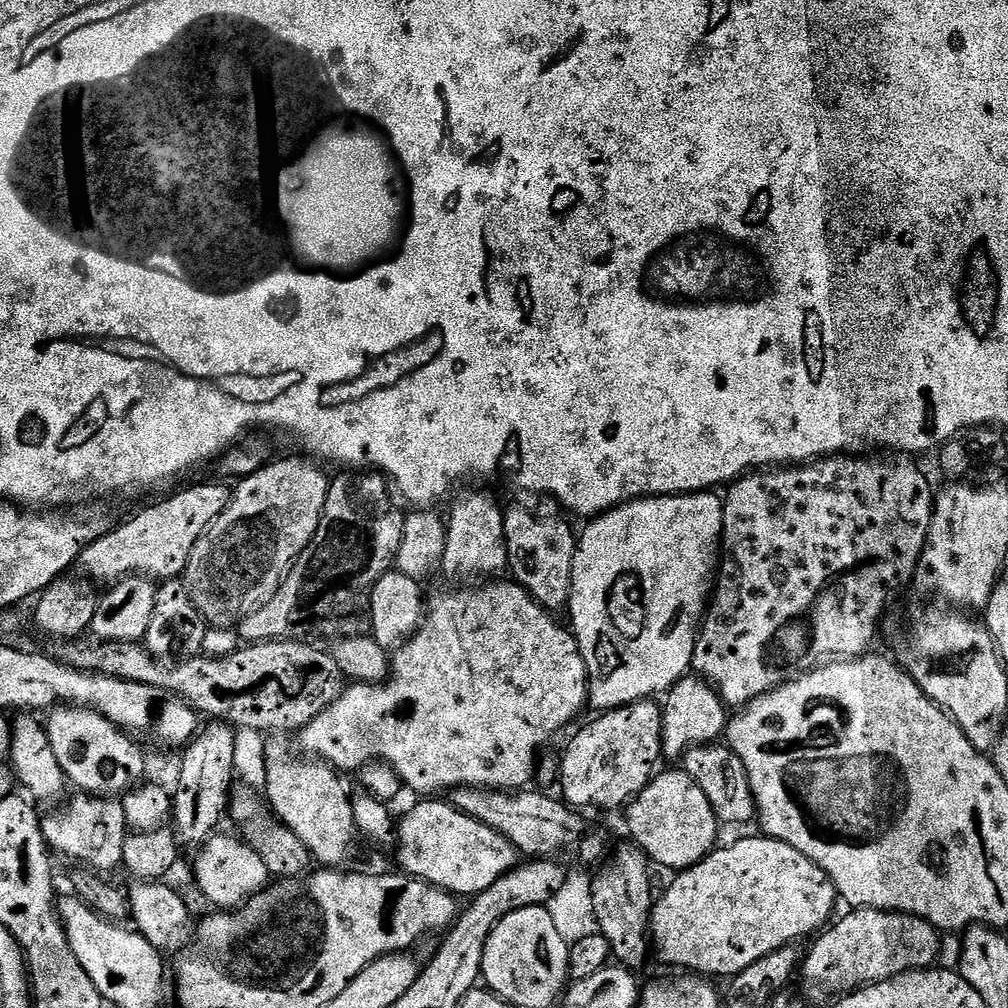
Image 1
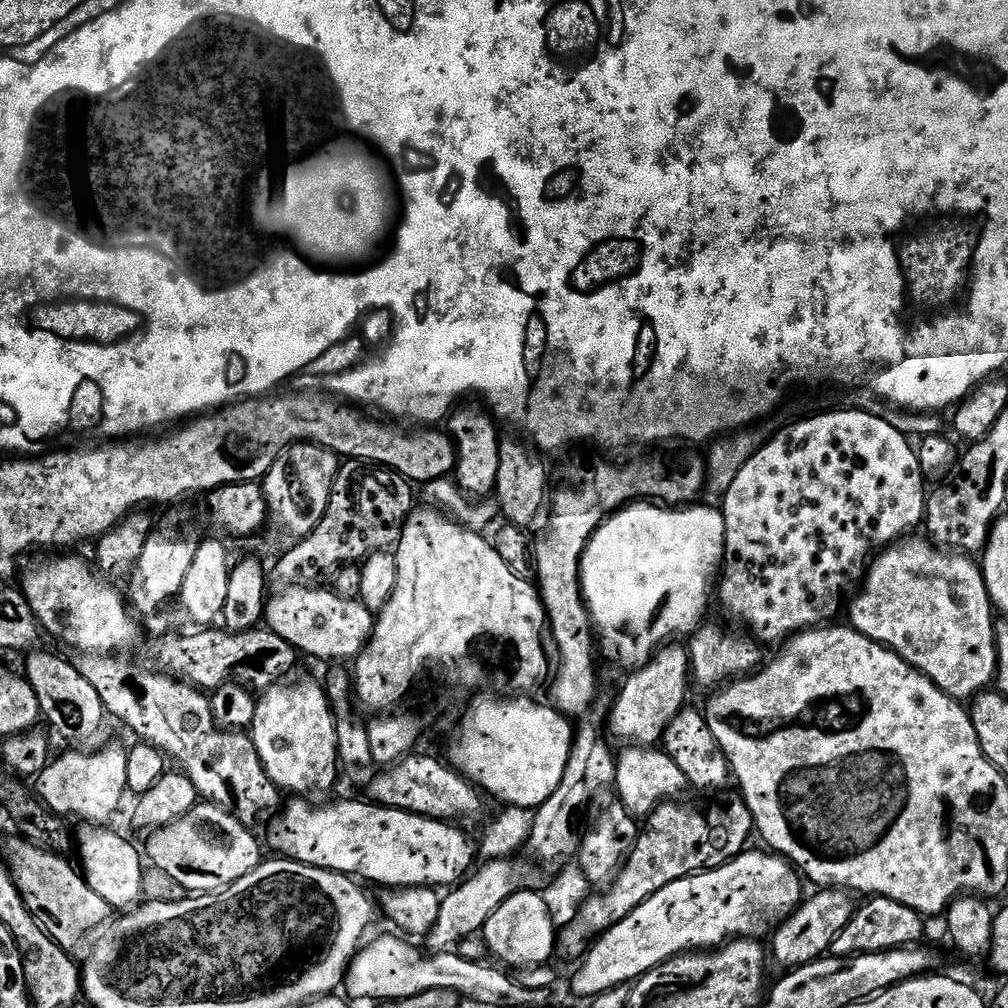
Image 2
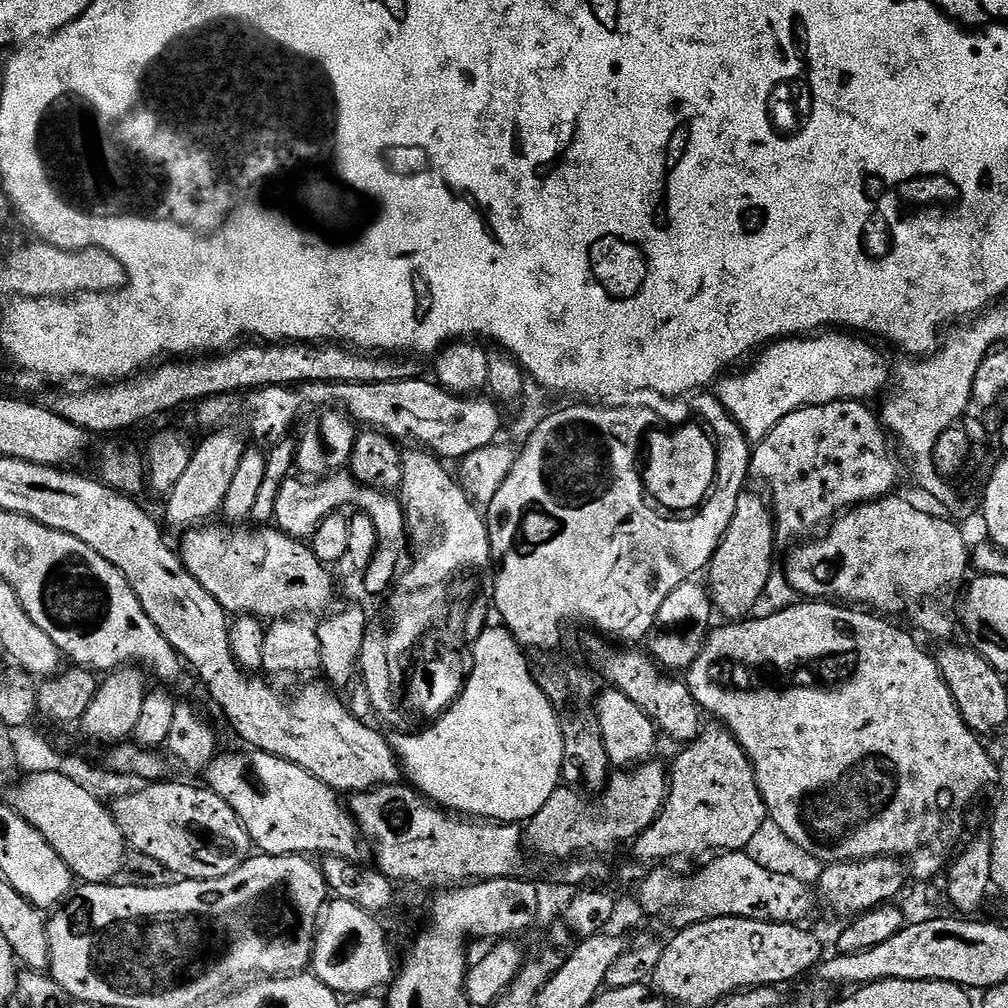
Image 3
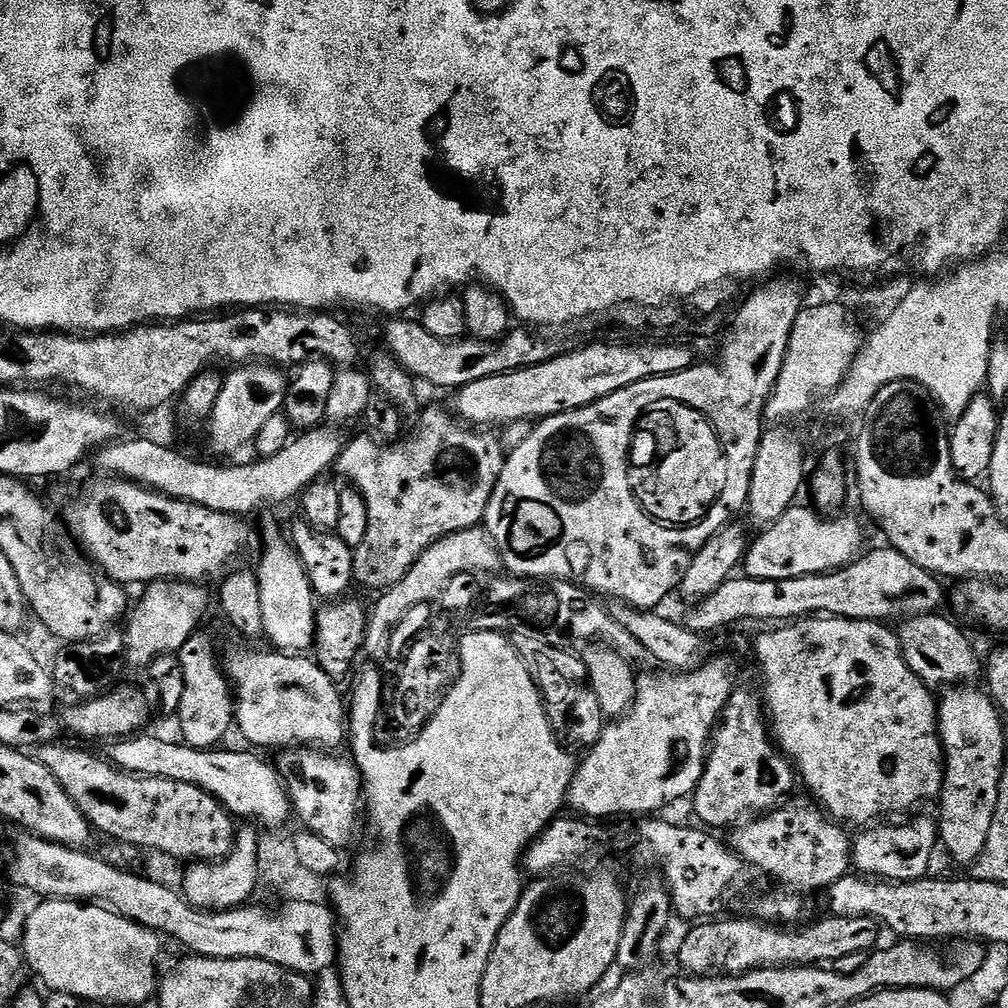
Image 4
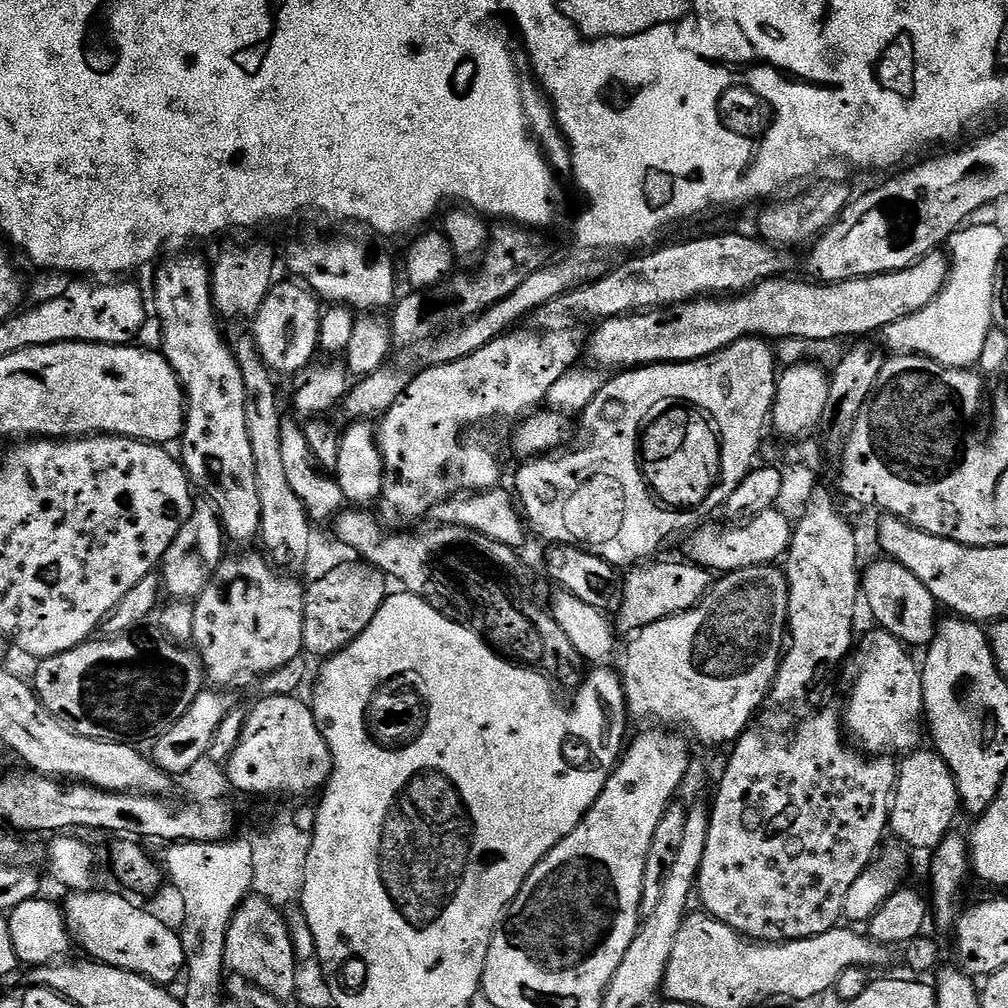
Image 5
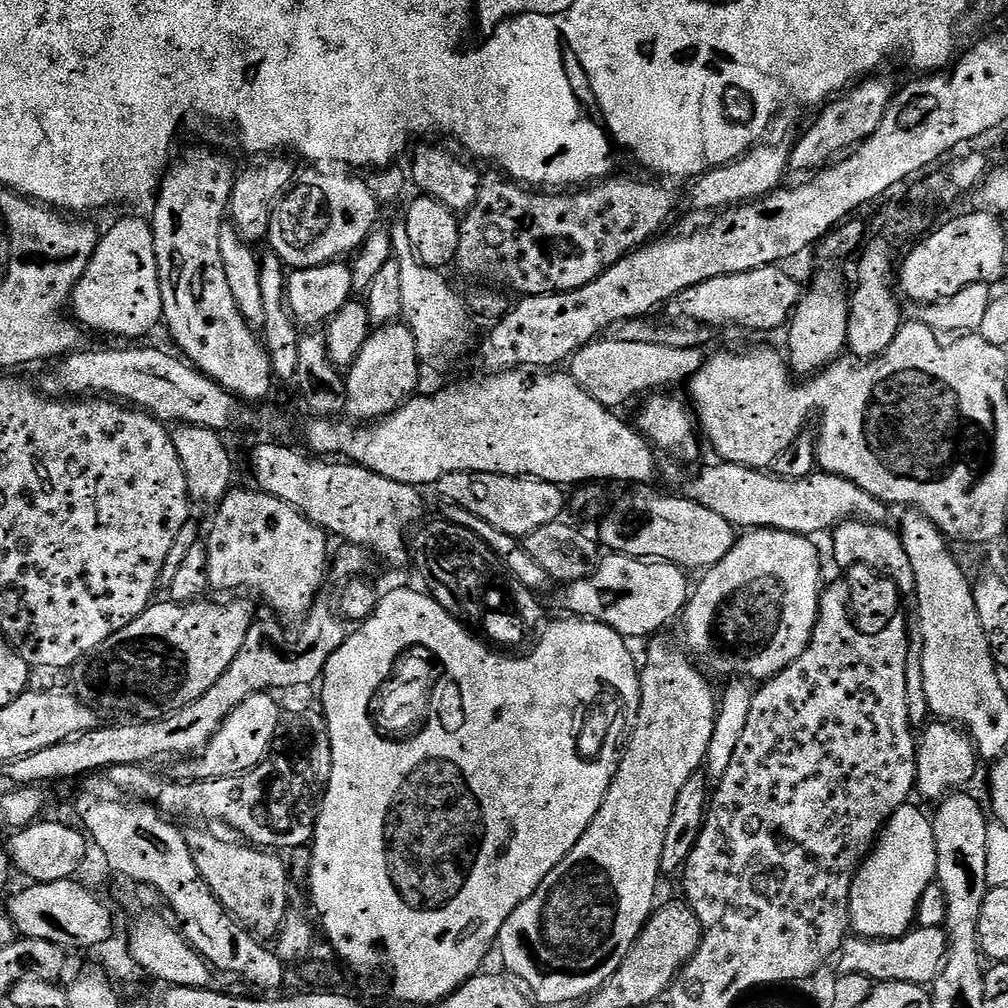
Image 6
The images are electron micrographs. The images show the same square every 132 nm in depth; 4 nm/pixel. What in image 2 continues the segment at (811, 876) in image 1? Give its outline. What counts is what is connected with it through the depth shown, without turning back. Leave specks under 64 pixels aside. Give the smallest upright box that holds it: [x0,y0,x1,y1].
[572,850,806,998]

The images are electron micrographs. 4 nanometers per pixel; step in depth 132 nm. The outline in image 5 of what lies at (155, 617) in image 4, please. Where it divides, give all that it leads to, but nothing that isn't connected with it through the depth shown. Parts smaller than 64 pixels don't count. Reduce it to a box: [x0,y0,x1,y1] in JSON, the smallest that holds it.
[163,498,226,602]

